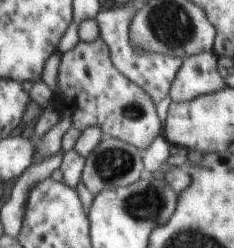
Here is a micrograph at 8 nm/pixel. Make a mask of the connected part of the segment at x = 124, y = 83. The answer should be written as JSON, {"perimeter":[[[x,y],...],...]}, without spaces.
{"perimeter":[[[101,37],[93,42],[79,41],[71,51],[62,54],[62,62],[58,73],[58,88],[53,96],[55,96],[56,111],[59,113],[60,118],[56,125],[41,136],[40,139],[37,139],[39,144],[36,145],[32,164],[55,155],[61,150],[63,134],[69,128],[77,128],[82,132],[84,128],[99,126],[103,136],[120,139],[140,150],[146,150],[155,141],[155,138],[162,133],[161,119],[157,116],[155,104],[150,95],[147,95],[136,83],[130,82],[124,75],[121,75],[120,71],[117,71],[111,61],[107,44]]]}

